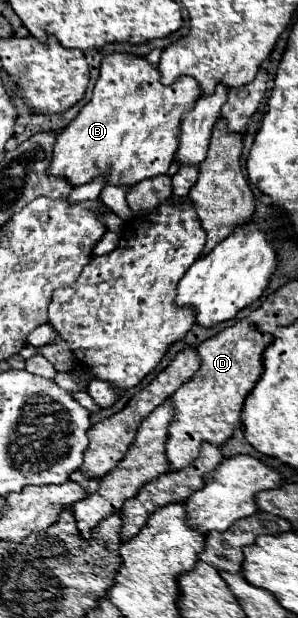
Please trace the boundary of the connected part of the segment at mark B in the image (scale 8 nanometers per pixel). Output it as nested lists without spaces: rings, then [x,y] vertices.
[[[109,54],[103,58],[99,80],[93,88],[91,102],[83,106],[79,116],[57,134],[53,146],[53,160],[47,168],[49,176],[61,176],[69,180],[71,186],[83,186],[95,178],[105,178],[113,186],[135,186],[145,178],[155,178],[167,174],[173,154],[177,152],[177,136],[183,112],[191,110],[201,96],[197,80],[181,78],[171,86],[159,82],[159,70],[153,68],[145,58],[135,58],[129,54]]]

